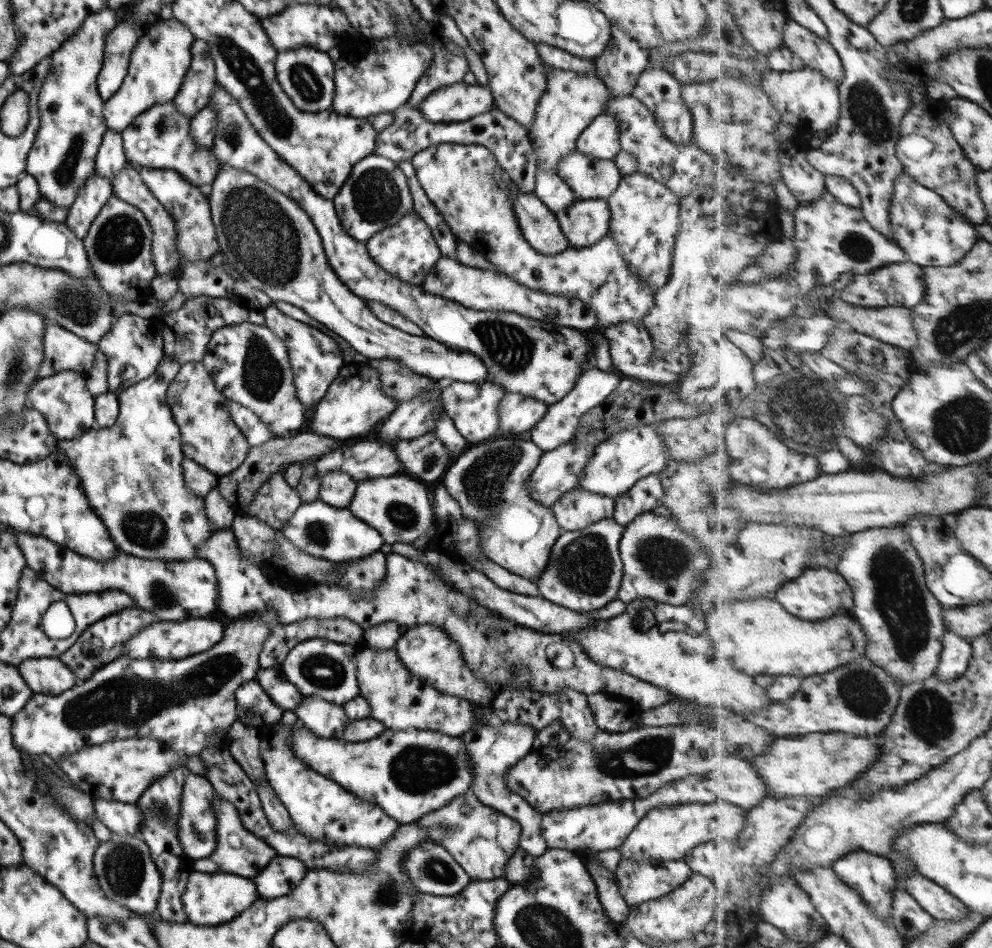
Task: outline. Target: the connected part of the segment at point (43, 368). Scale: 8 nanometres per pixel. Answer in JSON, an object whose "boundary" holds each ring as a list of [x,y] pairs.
{"boundary":[[[46,320],[45,325],[44,359],[38,367],[40,379],[48,378],[60,371],[88,373],[99,346],[62,328],[54,320]]]}

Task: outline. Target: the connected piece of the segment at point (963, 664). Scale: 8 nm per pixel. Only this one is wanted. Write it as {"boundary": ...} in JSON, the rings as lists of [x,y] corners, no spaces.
{"boundary":[[[949,630],[945,636],[943,659],[937,670],[940,679],[956,680],[964,676],[964,673],[968,672],[971,667],[974,655],[973,642],[956,631]]]}

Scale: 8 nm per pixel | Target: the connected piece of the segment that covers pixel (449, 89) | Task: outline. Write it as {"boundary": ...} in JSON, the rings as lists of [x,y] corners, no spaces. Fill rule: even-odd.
{"boundary":[[[463,81],[436,88],[430,92],[418,109],[428,122],[464,122],[488,112],[495,106],[488,87],[476,84],[470,86]]]}

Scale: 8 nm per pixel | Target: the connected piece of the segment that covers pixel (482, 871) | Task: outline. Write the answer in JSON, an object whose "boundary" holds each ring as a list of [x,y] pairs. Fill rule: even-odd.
{"boundary":[[[472,790],[416,820],[426,831],[426,840],[442,845],[475,880],[494,880],[506,876],[506,864],[520,846],[520,823],[481,803]]]}

